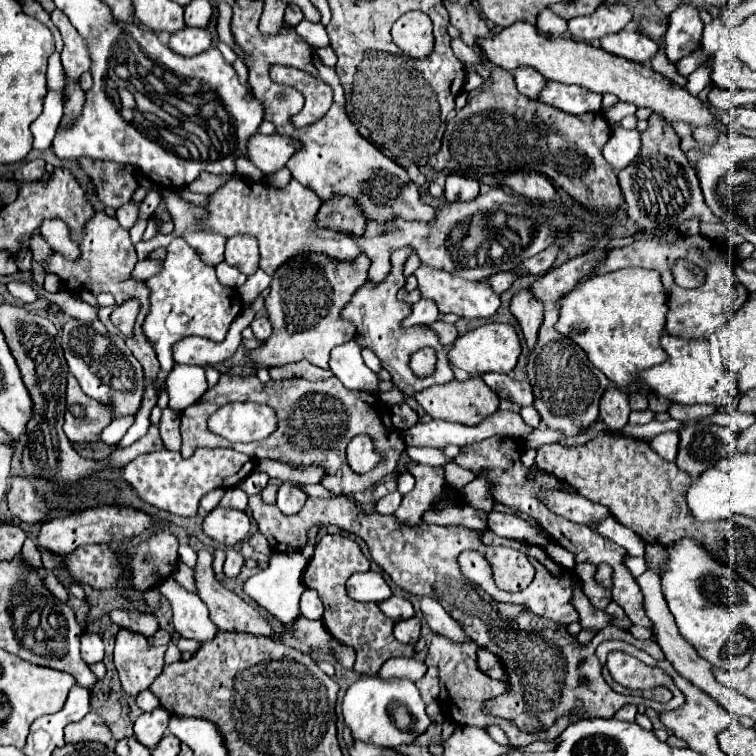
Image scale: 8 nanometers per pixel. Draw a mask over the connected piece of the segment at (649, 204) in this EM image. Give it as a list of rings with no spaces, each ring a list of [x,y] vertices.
[[[652,114],[648,120],[650,128],[642,132],[640,154],[620,172],[618,178],[628,206],[628,216],[642,230],[676,228],[676,224],[682,224],[692,216],[698,216],[704,222],[718,222],[718,218],[708,210],[708,206],[704,206],[700,182],[686,154],[680,150],[678,134],[664,122],[664,118],[660,118],[660,114]]]

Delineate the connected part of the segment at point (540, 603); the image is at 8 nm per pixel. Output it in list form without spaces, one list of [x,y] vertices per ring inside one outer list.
[[[492,530],[484,532],[482,536],[482,542],[486,546],[510,546],[514,550],[520,550],[520,552],[530,552],[530,562],[532,566],[536,568],[536,576],[532,580],[532,584],[526,588],[526,590],[520,590],[520,592],[504,592],[500,588],[490,588],[490,596],[498,602],[516,602],[516,604],[522,604],[526,608],[530,608],[534,614],[538,616],[544,616],[544,618],[550,618],[554,622],[560,622],[560,624],[570,624],[570,622],[578,622],[578,612],[572,608],[570,600],[572,600],[572,586],[574,586],[574,578],[572,574],[558,566],[556,562],[552,562],[548,558],[548,554],[540,548],[540,546],[530,546],[530,544],[522,544],[522,542],[516,542],[516,540],[508,540],[508,538],[500,538],[496,534],[492,534]]]

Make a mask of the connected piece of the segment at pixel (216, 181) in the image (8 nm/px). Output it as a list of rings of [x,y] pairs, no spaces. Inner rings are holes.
[[[202,174],[196,182],[192,182],[192,184],[188,184],[186,188],[190,190],[190,192],[196,192],[196,194],[212,194],[212,192],[216,192],[224,182],[228,182],[230,178],[234,178],[234,176],[228,176],[228,178],[220,178],[220,176],[214,176],[214,174]]]

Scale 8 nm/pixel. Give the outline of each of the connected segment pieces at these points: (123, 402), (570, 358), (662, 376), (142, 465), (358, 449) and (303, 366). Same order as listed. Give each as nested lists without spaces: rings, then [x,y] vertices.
[[[70,320],[62,328],[62,348],[68,368],[84,394],[88,394],[92,400],[98,400],[100,404],[110,406],[114,418],[134,416],[138,412],[146,388],[144,370],[132,352],[126,350],[126,344],[118,334],[110,334],[100,320]]]
[[[550,308],[544,312],[538,342],[528,356],[526,370],[534,392],[534,408],[538,410],[542,422],[552,430],[562,432],[564,436],[576,436],[598,420],[598,402],[608,390],[610,380],[592,366],[580,346],[554,330],[556,320],[558,308]]]
[[[664,332],[660,344],[668,354],[666,362],[638,374],[638,380],[644,382],[652,392],[678,404],[714,404],[716,408],[724,408],[734,402],[734,398],[738,396],[736,376],[730,374],[726,368],[714,368],[714,362],[710,360],[708,340],[676,338]]]
[[[162,448],[158,452],[144,454],[144,458],[134,458],[132,462],[128,462],[122,468],[122,480],[134,488],[142,502],[154,508],[168,510],[178,516],[196,516],[200,498],[214,488],[226,486],[228,480],[240,474],[240,468],[244,480],[256,468],[256,460],[230,448],[202,448],[192,458],[182,458],[178,452]]]
[[[356,436],[346,448],[348,466],[359,474],[373,469],[382,460],[374,448],[372,439],[368,436]]]
[[[300,360],[296,364],[286,364],[286,366],[278,366],[278,368],[270,368],[270,376],[272,378],[308,378],[308,380],[326,380],[332,376],[332,370],[322,370],[312,366],[306,360]]]

